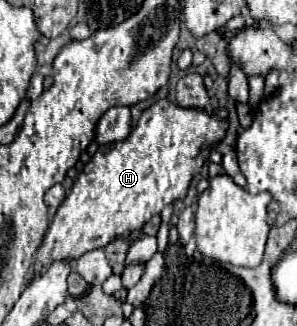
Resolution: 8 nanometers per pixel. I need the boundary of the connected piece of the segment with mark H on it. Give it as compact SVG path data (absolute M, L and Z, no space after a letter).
M167 99L153 103L127 139L101 145L83 167L43 237L33 271L43 273L51 261L71 261L91 249L105 247L117 235L141 229L165 205L185 199L193 175L199 173L213 143L223 141L227 127L227 109L207 113L175 103L169 109Z

